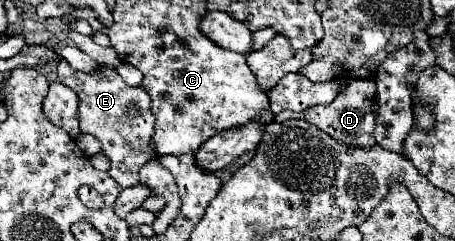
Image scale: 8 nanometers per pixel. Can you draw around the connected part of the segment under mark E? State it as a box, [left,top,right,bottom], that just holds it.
[57,59,155,187]

